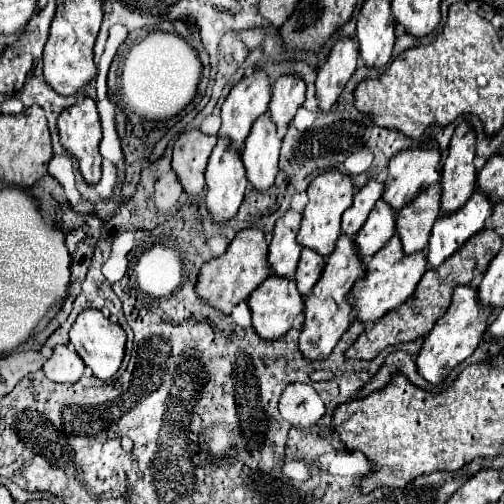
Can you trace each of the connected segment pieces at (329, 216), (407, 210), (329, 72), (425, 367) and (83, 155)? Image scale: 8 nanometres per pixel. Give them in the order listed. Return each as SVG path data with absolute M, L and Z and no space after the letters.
M328 171L328 173L318 175L310 183L310 187L308 187L308 199L310 199L310 203L304 209L302 227L298 231L296 241L302 247L308 247L308 249L320 253L322 257L328 257L334 251L336 241L342 235L340 219L342 219L342 213L352 205L352 195L354 195L354 187L352 187L352 181L350 181L348 175L344 175L340 171Z
M432 185L416 197L416 201L404 205L396 215L396 233L402 241L404 253L412 255L428 245L434 221L440 215L440 185Z
M352 39L338 41L316 77L316 97L322 111L330 111L344 91L348 79L356 71L358 49Z
M458 287L452 295L448 311L436 321L434 329L424 339L420 353L416 355L418 373L428 383L440 385L450 375L450 371L456 365L460 365L464 359L468 359L474 353L474 349L480 345L484 329L488 329L488 317L490 313L484 313L484 309L476 305L476 291L472 287Z
M86 97L82 103L62 111L58 119L58 133L62 147L78 159L84 181L96 185L102 177L102 157L98 153L102 131L96 103Z

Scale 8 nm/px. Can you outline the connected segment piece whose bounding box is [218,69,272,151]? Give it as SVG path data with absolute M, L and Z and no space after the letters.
M260 69L232 87L222 105L222 127L218 131L218 137L230 139L230 149L240 151L252 123L268 111L270 89L266 73Z

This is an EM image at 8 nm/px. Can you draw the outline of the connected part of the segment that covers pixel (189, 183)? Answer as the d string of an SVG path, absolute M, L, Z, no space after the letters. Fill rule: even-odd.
M192 129L182 133L174 143L172 171L188 195L198 195L204 189L204 171L212 149L216 147L216 139L216 135L204 135L198 129Z

